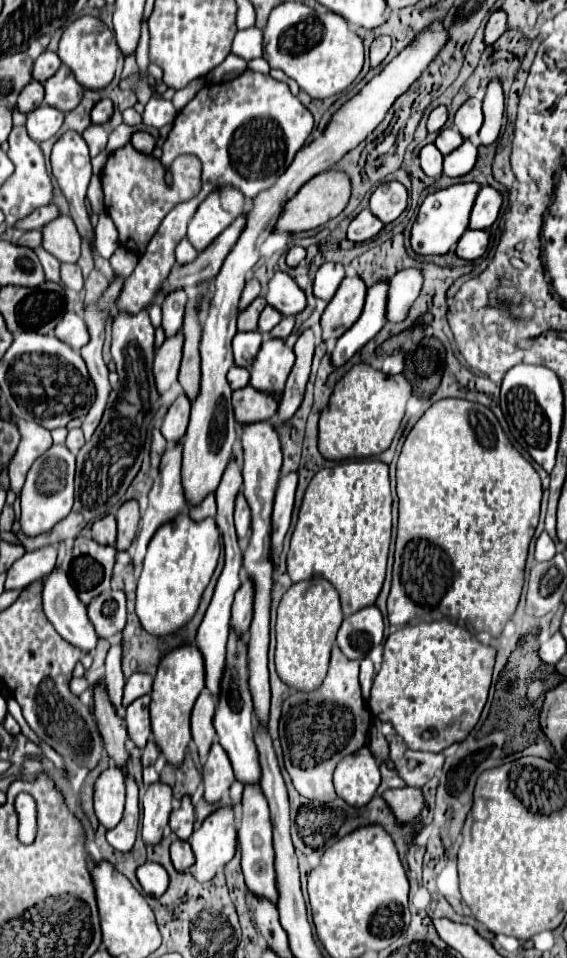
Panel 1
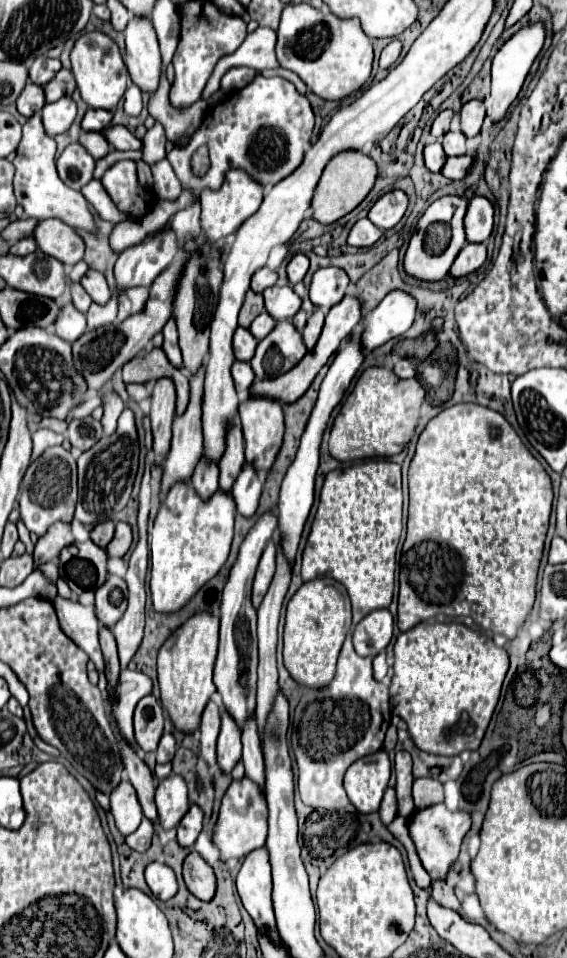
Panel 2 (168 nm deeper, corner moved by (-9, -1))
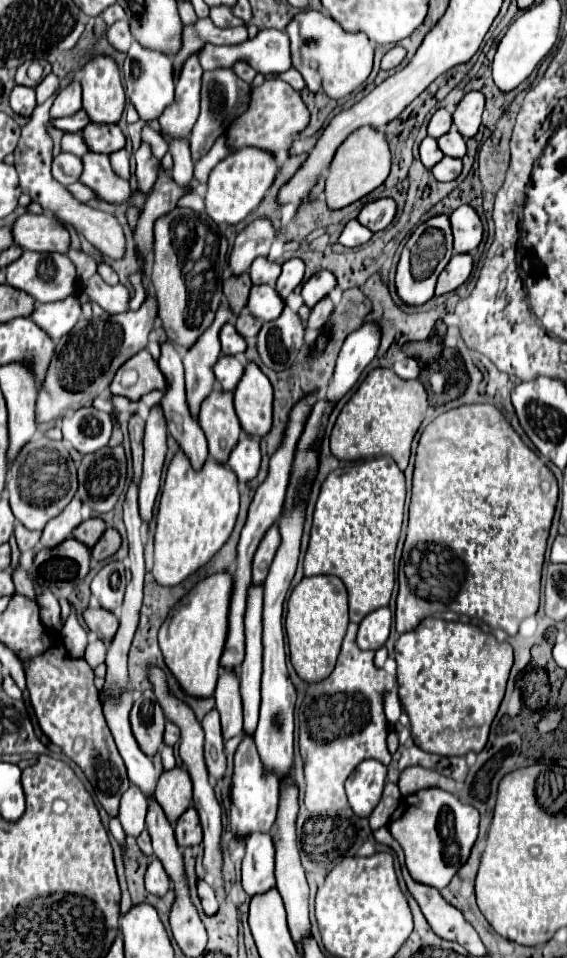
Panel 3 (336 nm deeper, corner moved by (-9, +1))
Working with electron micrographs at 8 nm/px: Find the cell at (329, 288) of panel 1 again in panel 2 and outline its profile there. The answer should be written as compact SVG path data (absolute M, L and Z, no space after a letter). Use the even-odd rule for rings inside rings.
M340 267L318 269L310 283L310 301L316 307L334 307L346 293L350 279Z

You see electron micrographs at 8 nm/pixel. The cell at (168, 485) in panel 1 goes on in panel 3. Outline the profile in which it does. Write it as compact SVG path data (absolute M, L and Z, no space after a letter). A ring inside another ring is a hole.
M220 307L210 329L206 329L206 333L202 333L202 337L198 337L198 341L182 357L184 371L186 371L186 397L188 397L190 411L194 415L198 415L200 403L214 389L216 379L212 373L212 365L220 357L218 333L220 333L220 327L232 317L234 313L230 313L230 307Z

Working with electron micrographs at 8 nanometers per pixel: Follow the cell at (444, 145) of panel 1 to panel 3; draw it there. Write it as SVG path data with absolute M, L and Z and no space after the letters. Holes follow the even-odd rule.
M452 127L446 135L442 135L442 137L438 139L438 145L440 145L442 153L448 155L448 157L458 157L458 159L462 159L462 157L466 155L466 141L464 141L462 135L458 133L458 129L454 129L454 127Z

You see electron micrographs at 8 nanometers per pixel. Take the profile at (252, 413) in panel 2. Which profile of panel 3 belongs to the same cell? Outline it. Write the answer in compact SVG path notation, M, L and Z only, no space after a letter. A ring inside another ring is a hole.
M248 361L234 389L234 407L244 433L264 437L272 425L272 385L256 363Z

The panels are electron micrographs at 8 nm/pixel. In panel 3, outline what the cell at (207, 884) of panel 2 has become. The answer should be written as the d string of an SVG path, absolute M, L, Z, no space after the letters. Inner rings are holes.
M200 881L200 883L198 883L198 895L200 895L200 901L202 901L204 913L206 913L206 915L216 915L216 911L218 911L218 901L216 901L214 889L212 889L210 885L206 885L204 881Z

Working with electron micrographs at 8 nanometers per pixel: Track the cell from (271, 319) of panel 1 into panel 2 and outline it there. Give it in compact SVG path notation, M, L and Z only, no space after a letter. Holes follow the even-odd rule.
M264 311L264 313L260 313L258 319L254 319L254 323L250 325L250 333L252 333L256 339L264 339L274 327L276 327L276 321L270 319L270 315L266 315L266 311Z

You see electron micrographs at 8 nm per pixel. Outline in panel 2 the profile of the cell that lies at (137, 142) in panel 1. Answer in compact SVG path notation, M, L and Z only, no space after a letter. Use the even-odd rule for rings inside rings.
M110 127L106 131L106 139L110 141L112 147L120 149L120 151L128 151L128 149L142 149L142 141L138 137L134 137L134 133L126 127Z

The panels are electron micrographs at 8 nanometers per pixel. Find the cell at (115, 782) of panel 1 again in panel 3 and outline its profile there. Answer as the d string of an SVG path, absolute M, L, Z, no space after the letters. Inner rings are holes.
M130 785L130 789L122 795L120 815L118 815L126 835L138 837L146 829L146 821L144 821L146 813L148 813L146 795L136 785Z

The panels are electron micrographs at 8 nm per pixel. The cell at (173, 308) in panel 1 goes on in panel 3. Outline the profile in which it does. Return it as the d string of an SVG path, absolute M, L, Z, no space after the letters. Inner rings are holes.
M162 343L162 357L158 361L158 367L162 369L162 375L166 377L166 393L160 401L162 411L164 411L164 419L168 425L170 435L178 441L180 449L190 457L194 469L200 469L204 465L204 461L208 459L208 445L206 445L206 437L198 425L198 419L190 413L188 409L188 401L186 401L186 391L184 391L184 367L182 367L182 357L178 353L178 349L172 343Z

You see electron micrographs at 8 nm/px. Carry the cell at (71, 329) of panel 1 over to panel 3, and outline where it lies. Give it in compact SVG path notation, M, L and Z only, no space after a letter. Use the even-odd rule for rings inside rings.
M72 295L66 301L58 301L58 303L36 303L30 319L40 329L46 329L46 333L50 333L52 339L60 339L76 325L80 315L82 311L78 303L78 295Z

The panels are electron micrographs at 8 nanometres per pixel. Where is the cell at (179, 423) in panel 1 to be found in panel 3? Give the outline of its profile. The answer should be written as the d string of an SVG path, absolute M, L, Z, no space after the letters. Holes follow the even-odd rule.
M146 349L136 353L130 361L126 361L126 365L122 365L122 369L118 369L118 373L114 375L114 381L110 383L112 395L128 397L130 401L138 401L142 395L146 395L154 389L164 391L166 379L162 375L162 371L158 369L158 363L150 357L150 353ZM130 373L136 373L134 381L128 379Z

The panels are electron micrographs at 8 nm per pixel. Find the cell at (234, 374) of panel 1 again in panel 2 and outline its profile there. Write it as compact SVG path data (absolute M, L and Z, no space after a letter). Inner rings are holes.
M236 361L236 363L232 365L232 377L234 377L234 385L236 385L236 391L238 391L238 397L240 397L240 399L248 397L250 385L252 385L252 381L254 381L254 371L252 371L250 363Z

